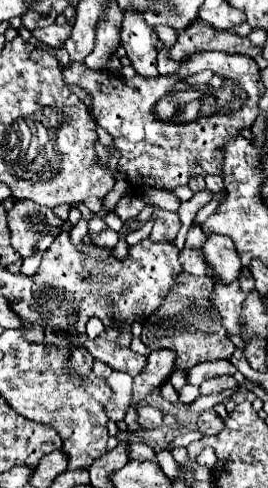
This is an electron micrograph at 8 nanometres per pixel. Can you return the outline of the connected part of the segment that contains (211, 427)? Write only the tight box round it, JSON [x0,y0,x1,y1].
[197,409,225,435]

